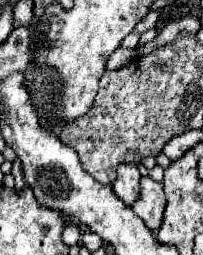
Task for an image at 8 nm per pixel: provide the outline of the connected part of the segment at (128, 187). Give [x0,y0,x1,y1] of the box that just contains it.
[114,163,140,205]

